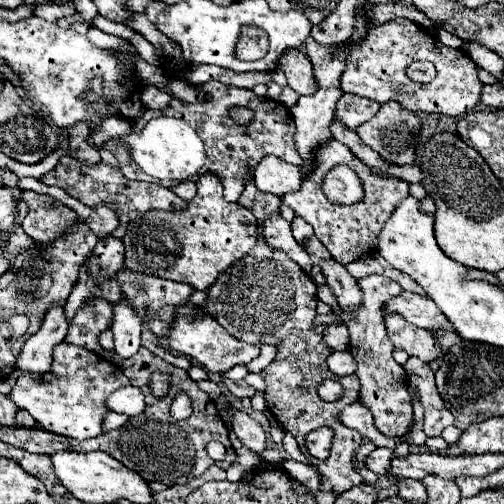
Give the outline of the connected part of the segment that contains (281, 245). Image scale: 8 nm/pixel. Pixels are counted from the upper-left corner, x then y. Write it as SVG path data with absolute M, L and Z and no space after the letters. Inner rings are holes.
M269 216L263 222L263 236L267 240L267 244L271 248L279 248L281 252L287 252L289 258L299 264L299 268L307 274L311 274L313 270L313 260L309 258L309 254L305 250L299 248L297 240L291 236L291 224L287 220L283 220L281 216Z

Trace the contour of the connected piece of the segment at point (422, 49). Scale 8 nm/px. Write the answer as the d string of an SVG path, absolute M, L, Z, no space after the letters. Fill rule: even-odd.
M395 18L379 28L373 28L363 44L355 46L345 58L345 70L339 78L339 88L357 96L377 100L379 104L395 100L411 112L441 112L449 116L461 116L475 108L481 96L483 84L477 78L477 66L465 52L455 52L435 40L411 20ZM413 60L429 60L437 68L437 78L429 84L411 82L405 76L405 68Z

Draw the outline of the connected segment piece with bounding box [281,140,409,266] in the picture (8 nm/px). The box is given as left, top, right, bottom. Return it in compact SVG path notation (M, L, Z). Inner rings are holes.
M331 140L331 144L325 144L323 148L319 148L319 152L315 152L315 162L317 162L317 168L315 168L315 172L311 172L311 176L303 178L301 190L293 192L293 194L286 194L281 200L287 206L291 206L297 216L305 218L305 222L309 222L313 226L315 236L323 242L323 246L329 250L329 254L339 264L347 266L349 262L357 260L359 256L375 250L377 236L379 236L383 224L387 222L387 216L391 216L391 212L397 208L397 204L399 204L399 200L403 200L403 196L409 196L409 184L405 180L399 180L395 176L387 176L379 170L369 168L365 162L361 162L357 156L353 156L353 152L345 144L341 144L337 140ZM341 164L349 166L359 176L359 180L363 184L363 200L361 202L333 204L325 198L323 178L331 168L341 166Z

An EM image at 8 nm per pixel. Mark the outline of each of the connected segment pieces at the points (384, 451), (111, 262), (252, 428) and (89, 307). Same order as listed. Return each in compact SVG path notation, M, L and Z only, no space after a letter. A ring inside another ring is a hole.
M375 448L367 458L365 458L365 466L369 470L373 470L379 476L387 476L389 472L389 460L393 456L393 450L389 448Z
M109 236L107 240L97 242L93 252L95 252L95 258L103 264L103 272L107 272L107 276L111 276L113 272L119 272L119 268L123 266L125 250L123 250L123 242L119 238Z
M231 408L231 424L237 438L251 450L261 452L267 448L267 438L259 422L255 422L247 412Z
M95 298L91 302L85 302L77 310L69 326L69 332L65 336L65 342L81 346L103 357L105 350L97 344L97 332L107 330L107 324L111 324L111 312L113 312L113 306L107 300Z

